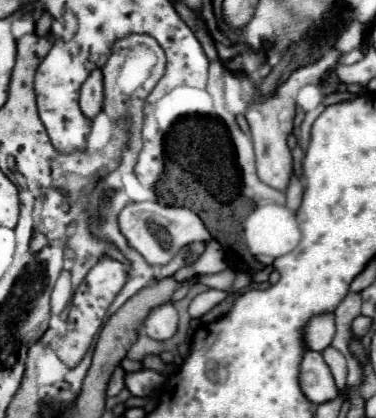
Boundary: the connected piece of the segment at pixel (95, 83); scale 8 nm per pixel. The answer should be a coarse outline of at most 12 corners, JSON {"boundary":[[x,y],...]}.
{"boundary":[[103,74],[81,86],[81,112],[93,120],[103,108]]}

